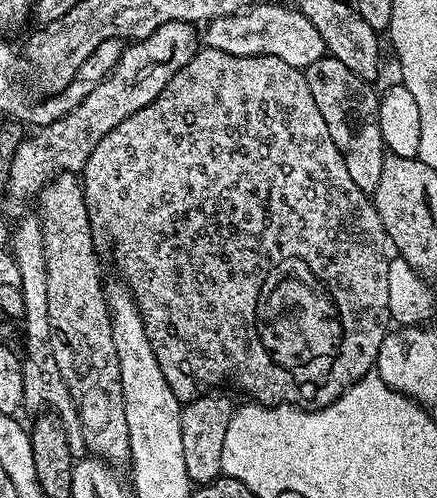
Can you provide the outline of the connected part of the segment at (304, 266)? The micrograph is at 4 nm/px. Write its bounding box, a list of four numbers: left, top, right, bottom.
[81,47,392,409]

